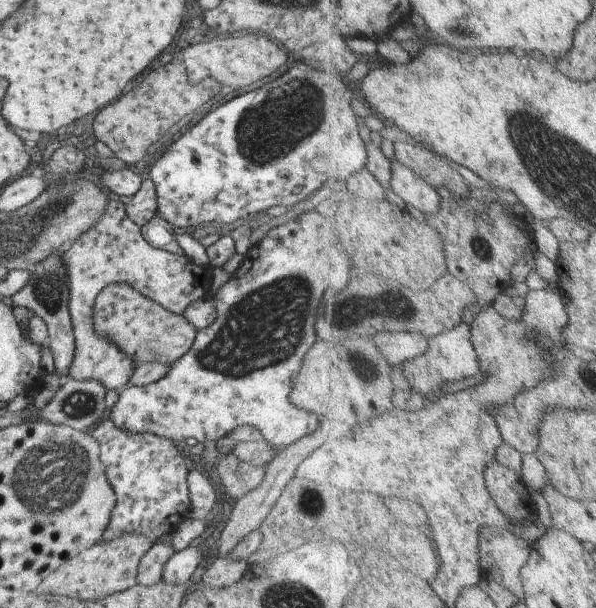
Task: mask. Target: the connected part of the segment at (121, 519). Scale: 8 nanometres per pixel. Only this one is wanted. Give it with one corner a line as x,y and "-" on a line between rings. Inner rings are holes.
103,417
90,435
97,441
99,462
112,488
115,504
99,541
105,542
125,534
156,538
174,531
189,517
190,502
186,476
191,460
182,457
172,440
142,432
133,434
117,428
110,418

